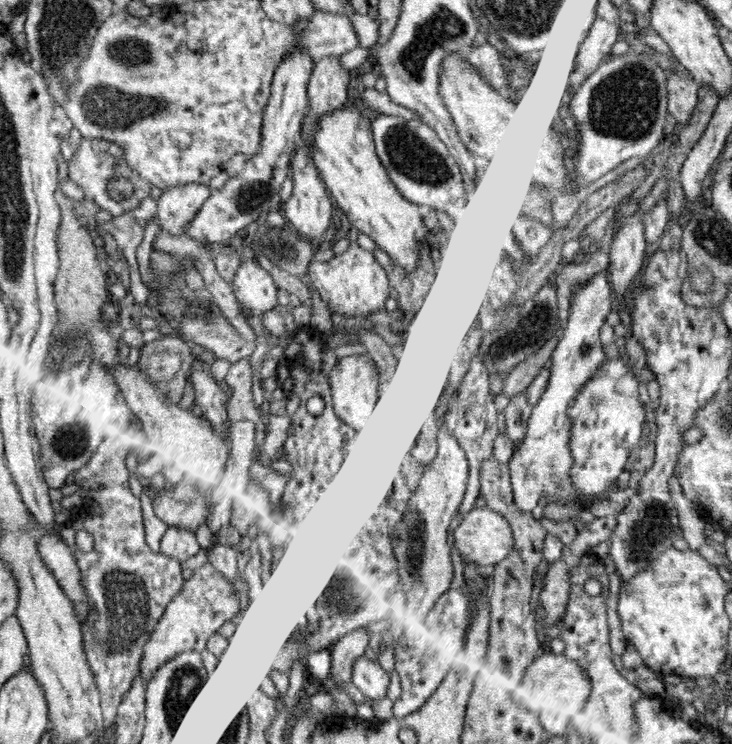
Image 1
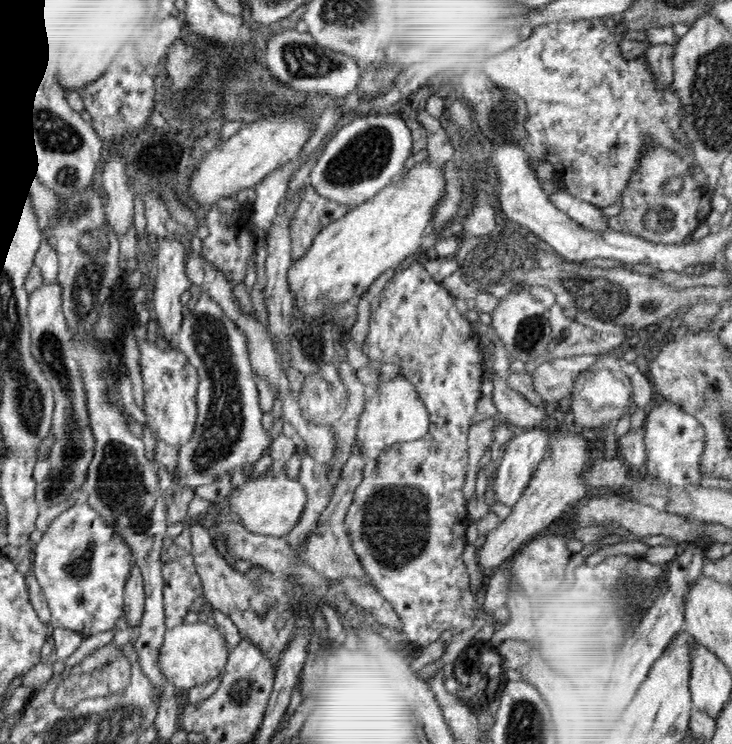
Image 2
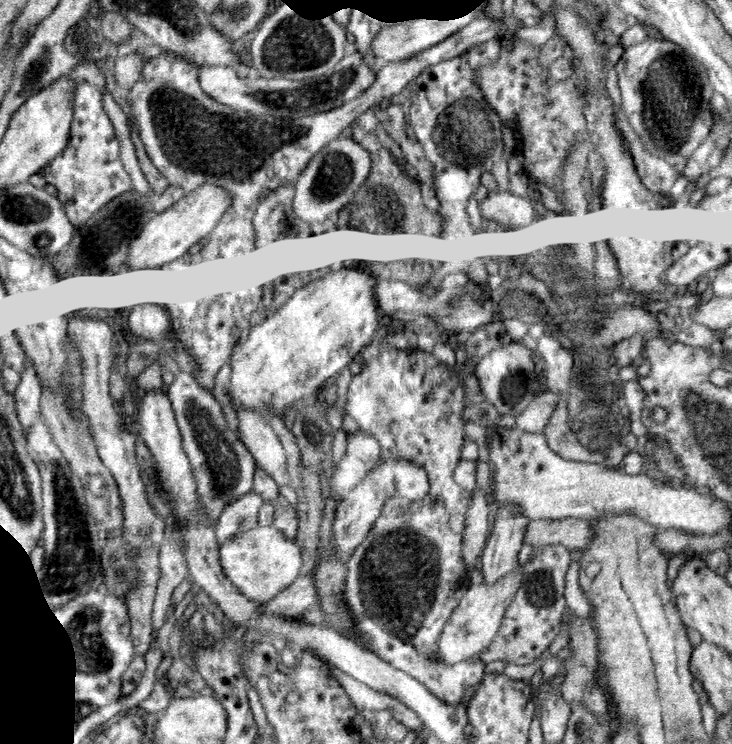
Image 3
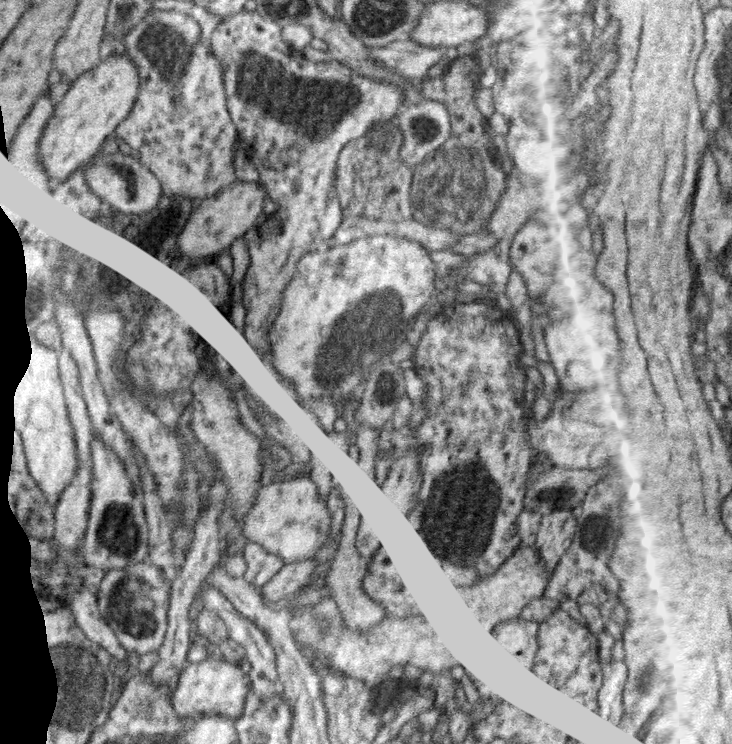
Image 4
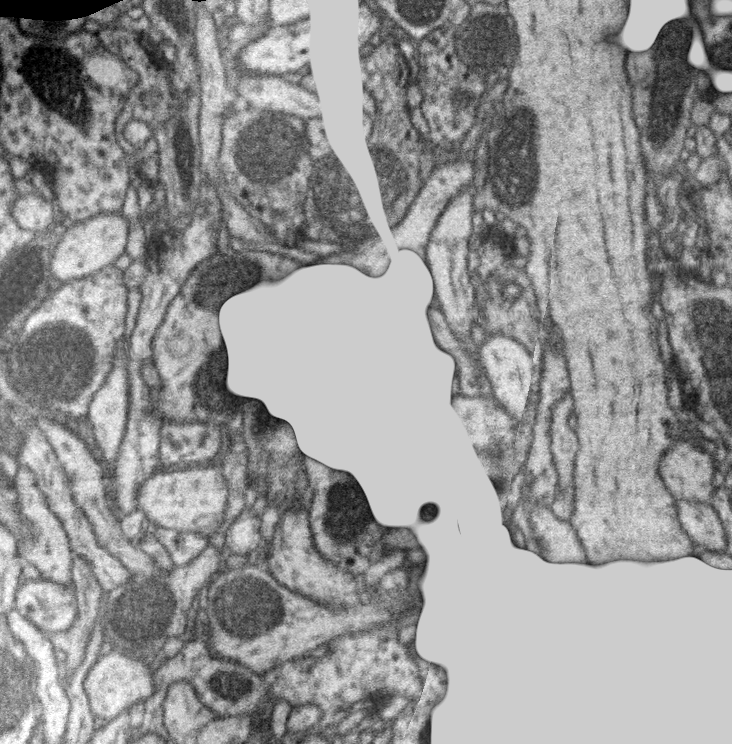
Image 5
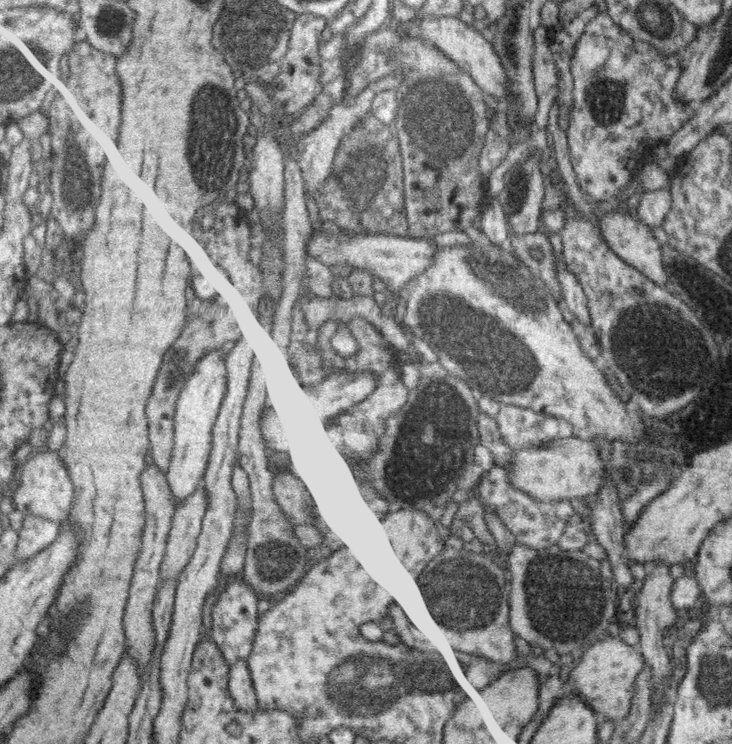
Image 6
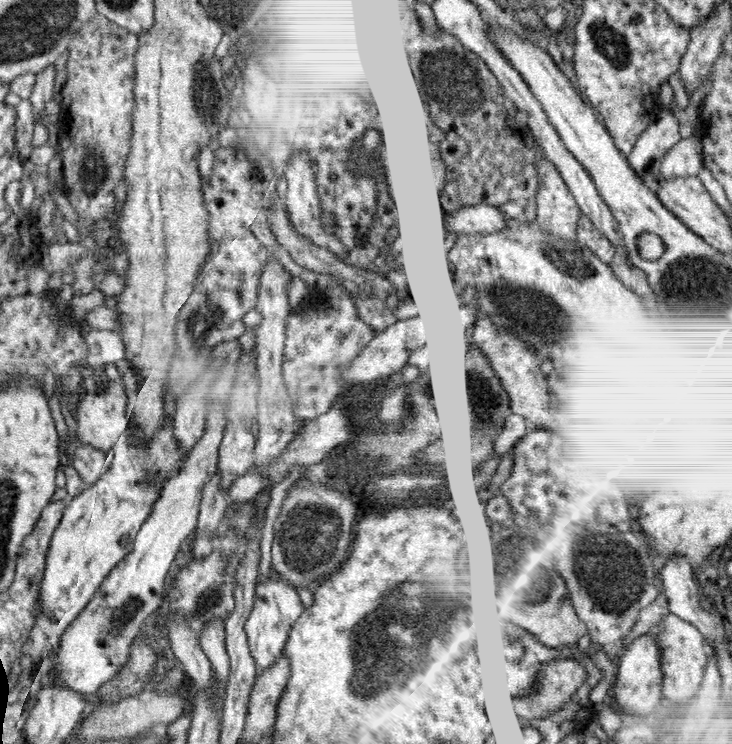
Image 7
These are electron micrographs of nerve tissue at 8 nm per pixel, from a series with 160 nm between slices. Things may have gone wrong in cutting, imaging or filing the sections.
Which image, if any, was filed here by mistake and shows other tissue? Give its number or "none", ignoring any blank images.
none

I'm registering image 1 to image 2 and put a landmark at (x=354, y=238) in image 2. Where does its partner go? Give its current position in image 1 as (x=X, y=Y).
(x=412, y=235)

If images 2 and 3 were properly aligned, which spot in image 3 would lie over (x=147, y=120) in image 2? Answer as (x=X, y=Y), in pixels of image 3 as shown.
(x=106, y=179)

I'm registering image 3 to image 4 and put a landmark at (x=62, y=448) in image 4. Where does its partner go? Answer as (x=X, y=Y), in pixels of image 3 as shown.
(x=22, y=496)

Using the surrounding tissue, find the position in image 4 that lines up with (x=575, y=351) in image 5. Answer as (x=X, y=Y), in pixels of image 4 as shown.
(x=630, y=377)

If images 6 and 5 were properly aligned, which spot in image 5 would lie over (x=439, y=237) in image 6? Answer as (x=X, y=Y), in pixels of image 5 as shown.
(x=277, y=257)

